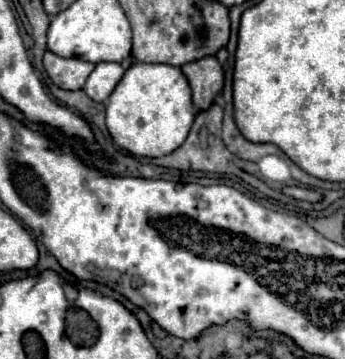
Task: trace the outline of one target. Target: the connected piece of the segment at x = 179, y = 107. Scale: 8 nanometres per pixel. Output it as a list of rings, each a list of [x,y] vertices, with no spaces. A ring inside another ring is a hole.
[[[134,63],[124,73],[106,105],[108,133],[122,149],[136,157],[164,157],[178,149],[184,143],[194,117],[192,91],[184,73],[178,67],[158,63]]]

